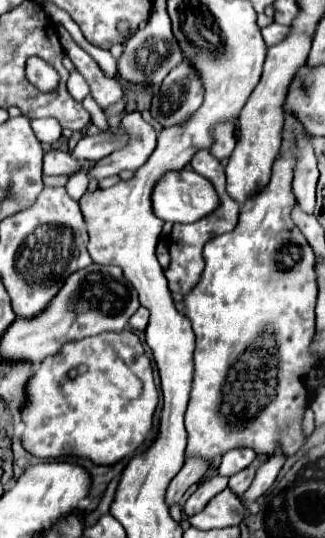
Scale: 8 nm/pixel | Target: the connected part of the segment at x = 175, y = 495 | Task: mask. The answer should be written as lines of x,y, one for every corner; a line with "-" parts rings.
187,457
181,471
173,477
173,481
169,483
169,489
167,489
167,505
173,505
173,503
179,503
183,493
193,485
193,483
199,483
205,473
209,471
211,463
207,463
207,459
195,459
195,457

